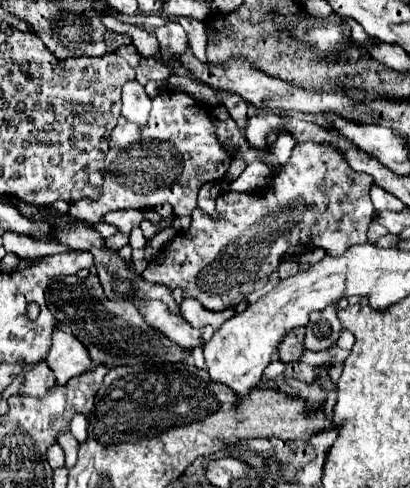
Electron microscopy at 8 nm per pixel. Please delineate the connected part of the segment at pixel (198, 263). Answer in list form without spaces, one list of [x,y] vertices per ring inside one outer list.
[[[303,142],[293,150],[295,152],[291,154],[289,162],[283,166],[281,174],[277,174],[277,180],[273,180],[271,188],[261,196],[249,192],[221,194],[217,198],[217,212],[221,216],[217,222],[211,220],[211,216],[201,208],[195,208],[191,212],[191,226],[195,226],[195,232],[183,232],[167,248],[163,248],[159,256],[149,262],[143,278],[147,278],[147,282],[165,284],[169,290],[181,288],[185,292],[183,298],[197,298],[207,310],[223,312],[235,308],[251,292],[263,288],[269,280],[269,274],[297,242],[321,246],[331,256],[341,256],[349,246],[367,242],[367,226],[375,216],[375,208],[369,198],[373,178],[351,170],[343,154],[331,146]]]

